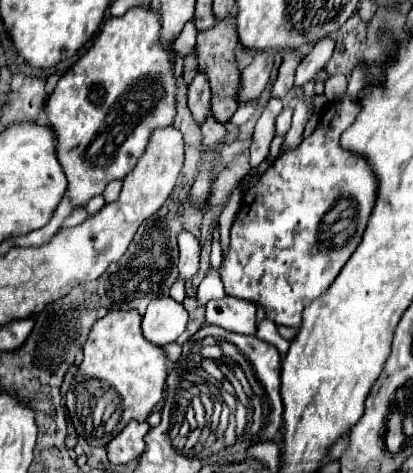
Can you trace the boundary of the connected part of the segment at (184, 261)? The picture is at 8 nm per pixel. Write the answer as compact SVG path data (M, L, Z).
M181 230L179 232L179 276L183 280L193 278L193 274L197 274L199 268L199 240L189 232L189 230Z

